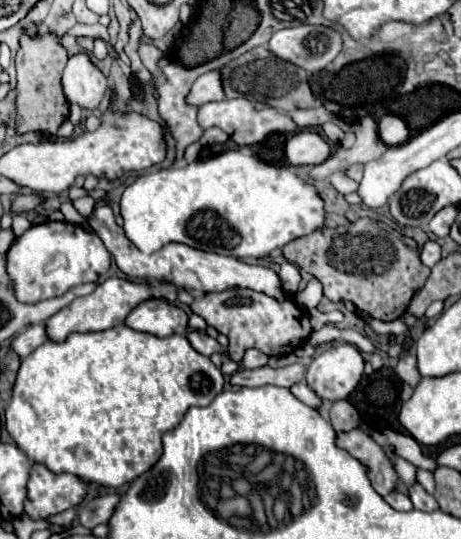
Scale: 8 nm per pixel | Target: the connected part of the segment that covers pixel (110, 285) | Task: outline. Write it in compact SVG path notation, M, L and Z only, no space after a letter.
M108 277L90 295L74 299L68 307L64 307L64 311L52 315L52 319L46 321L46 333L54 341L64 341L74 331L82 331L82 333L84 331L104 331L104 329L124 323L128 313L142 301L166 299L170 303L176 303L178 291L180 289L174 283L150 283L148 285L148 283L134 283L134 281L120 279L120 277Z

